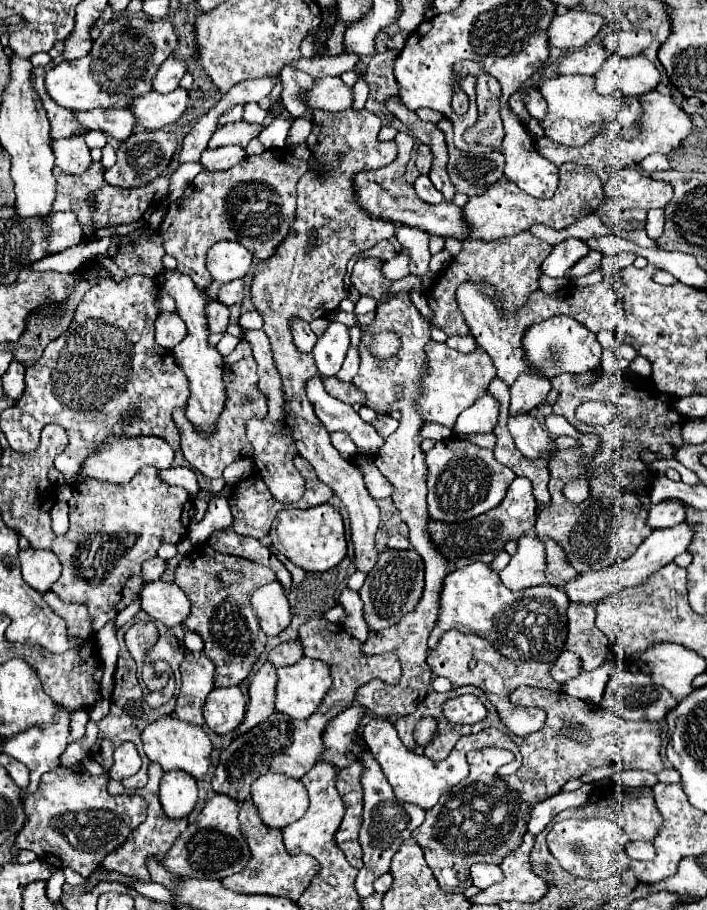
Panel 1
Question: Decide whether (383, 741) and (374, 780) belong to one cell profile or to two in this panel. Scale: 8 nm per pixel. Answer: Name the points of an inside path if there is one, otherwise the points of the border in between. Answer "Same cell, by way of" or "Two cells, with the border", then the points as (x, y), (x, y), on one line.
Two cells, with the border (366, 749), (376, 758), (383, 774), (392, 786), (397, 800), (402, 803), (416, 804), (426, 811)

